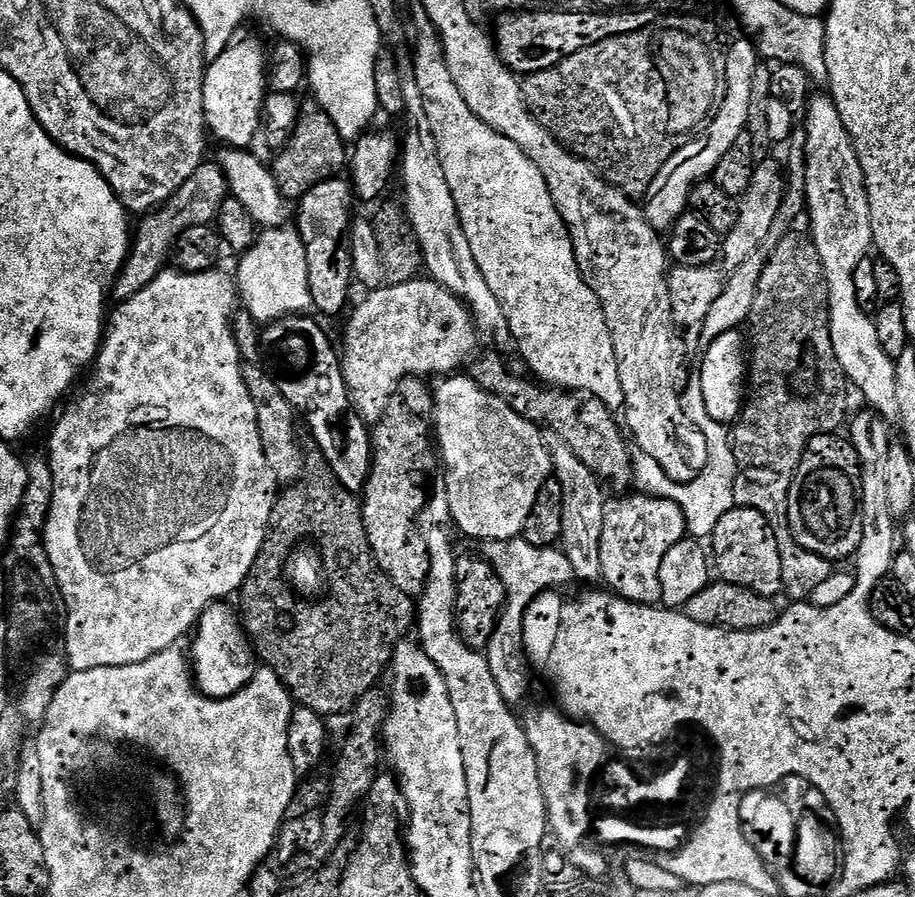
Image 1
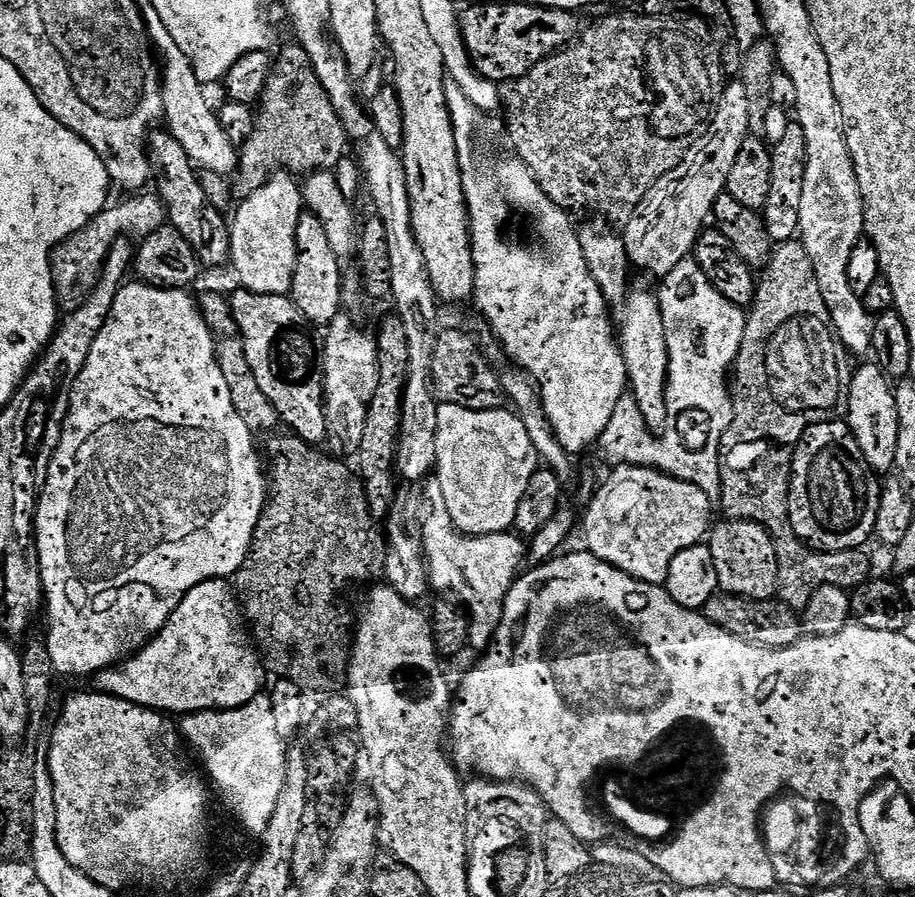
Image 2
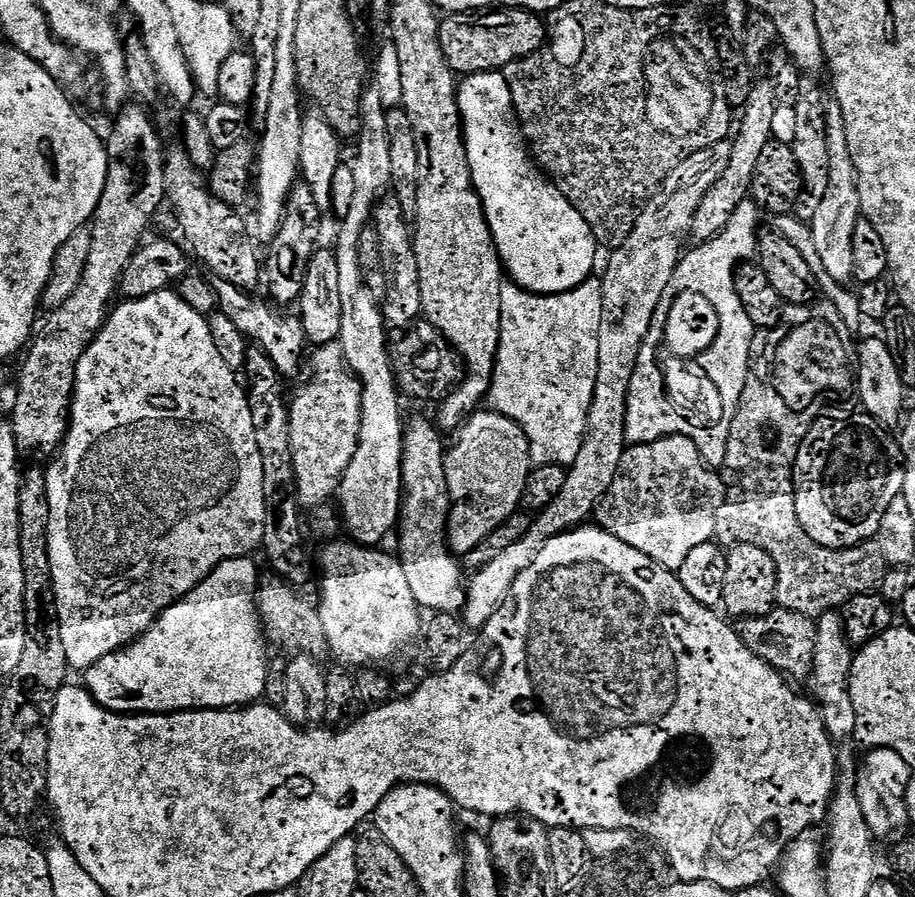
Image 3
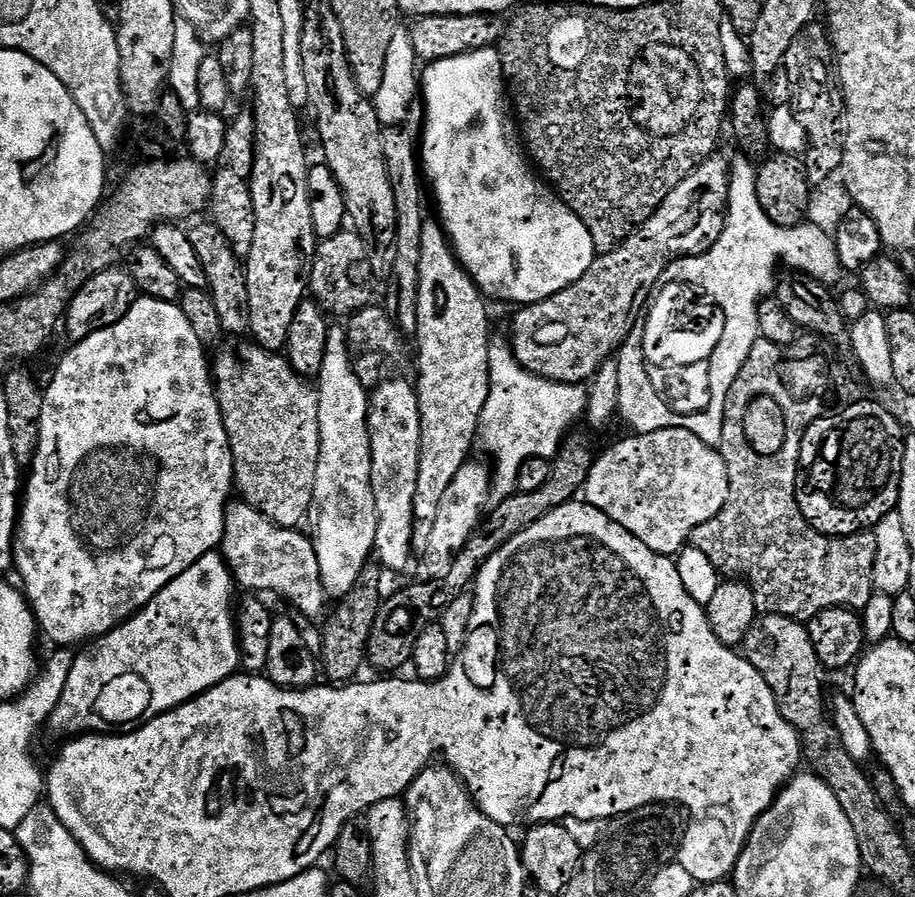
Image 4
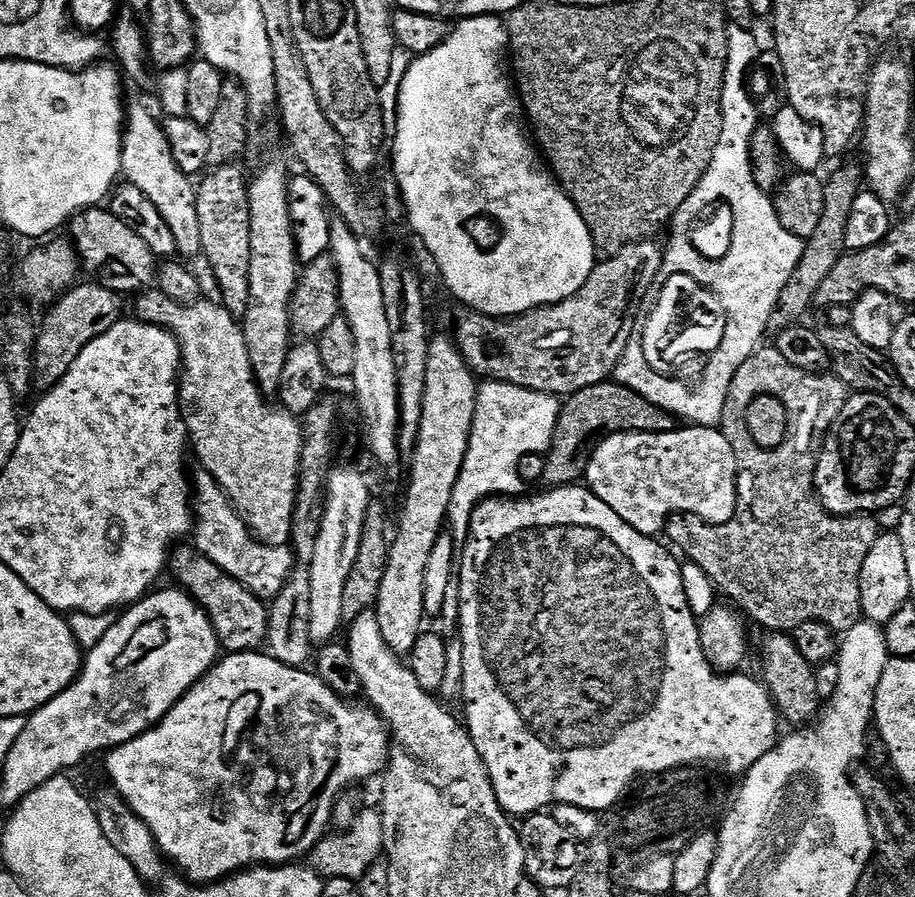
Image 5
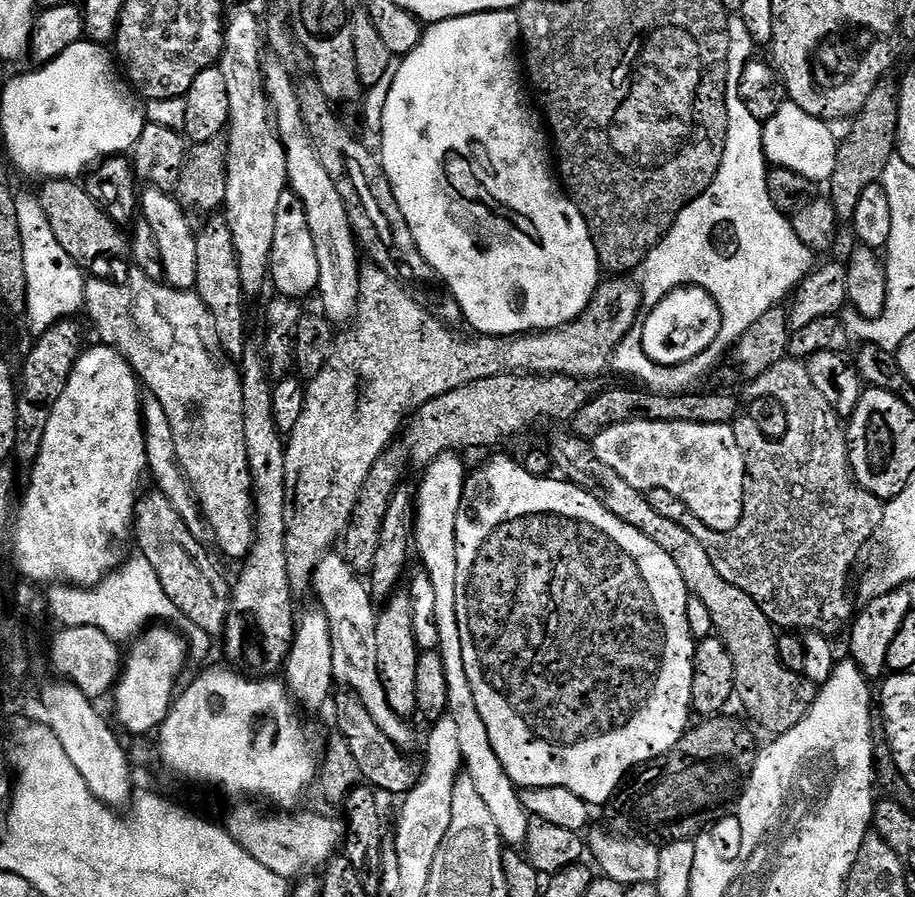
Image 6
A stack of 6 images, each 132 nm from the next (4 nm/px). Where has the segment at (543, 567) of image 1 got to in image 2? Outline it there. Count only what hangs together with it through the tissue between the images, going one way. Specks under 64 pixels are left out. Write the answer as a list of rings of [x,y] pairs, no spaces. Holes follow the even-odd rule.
[[[425,479],[423,488],[425,516],[424,525],[418,528],[418,535],[424,543],[424,558],[428,566],[431,591],[453,592],[461,605],[468,604],[466,616],[469,633],[495,633],[496,625],[503,621],[504,600],[512,588],[512,581],[517,579],[521,571],[520,559],[525,559],[526,556],[525,541],[520,541],[523,539],[511,531],[491,533],[489,536],[464,535],[457,531],[451,520],[438,480]]]

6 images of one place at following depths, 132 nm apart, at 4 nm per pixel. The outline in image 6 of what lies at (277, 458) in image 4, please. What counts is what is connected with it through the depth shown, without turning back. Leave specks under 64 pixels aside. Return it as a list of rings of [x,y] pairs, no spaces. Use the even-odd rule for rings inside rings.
[[[89,279],[84,286],[84,308],[100,335],[99,343],[122,353],[141,385],[162,404],[173,430],[177,462],[200,505],[211,538],[216,539],[217,546],[230,559],[243,561],[256,542],[256,518],[242,422],[242,382],[237,365],[222,350],[214,318],[195,290],[180,291],[158,280],[135,279],[129,284]]]

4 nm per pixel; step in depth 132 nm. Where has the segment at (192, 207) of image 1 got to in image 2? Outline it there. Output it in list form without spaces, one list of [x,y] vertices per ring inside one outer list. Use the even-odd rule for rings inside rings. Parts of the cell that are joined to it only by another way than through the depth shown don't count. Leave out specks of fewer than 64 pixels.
[[[142,192],[131,196],[134,197],[116,206],[105,208],[86,227],[52,248],[49,256],[52,285],[57,307],[63,313],[76,311],[85,301],[86,295],[91,293],[103,271],[104,259],[116,241],[121,238],[143,240],[167,223],[166,207],[157,193]]]

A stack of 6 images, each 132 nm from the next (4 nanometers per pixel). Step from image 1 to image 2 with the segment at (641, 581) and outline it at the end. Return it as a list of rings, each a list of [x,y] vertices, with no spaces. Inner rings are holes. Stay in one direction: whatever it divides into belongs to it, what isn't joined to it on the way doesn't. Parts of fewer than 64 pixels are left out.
[[[624,464],[613,467],[608,473],[608,481],[605,484],[603,481],[596,488],[588,504],[588,513],[584,516],[584,536],[588,539],[587,551],[635,580],[663,585],[669,579],[672,559],[688,547],[701,543],[709,535],[708,515],[712,512],[713,503],[703,490],[690,481],[668,476],[658,468]]]

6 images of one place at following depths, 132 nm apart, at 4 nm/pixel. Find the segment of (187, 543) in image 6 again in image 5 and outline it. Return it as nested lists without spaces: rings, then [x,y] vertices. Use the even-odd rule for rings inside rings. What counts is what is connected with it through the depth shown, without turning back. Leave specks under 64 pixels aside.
[[[176,546],[170,552],[170,576],[183,591],[187,592],[200,609],[203,610],[212,625],[221,649],[232,655],[236,652],[257,651],[268,636],[269,605],[219,569],[211,560],[204,557],[196,548]]]

